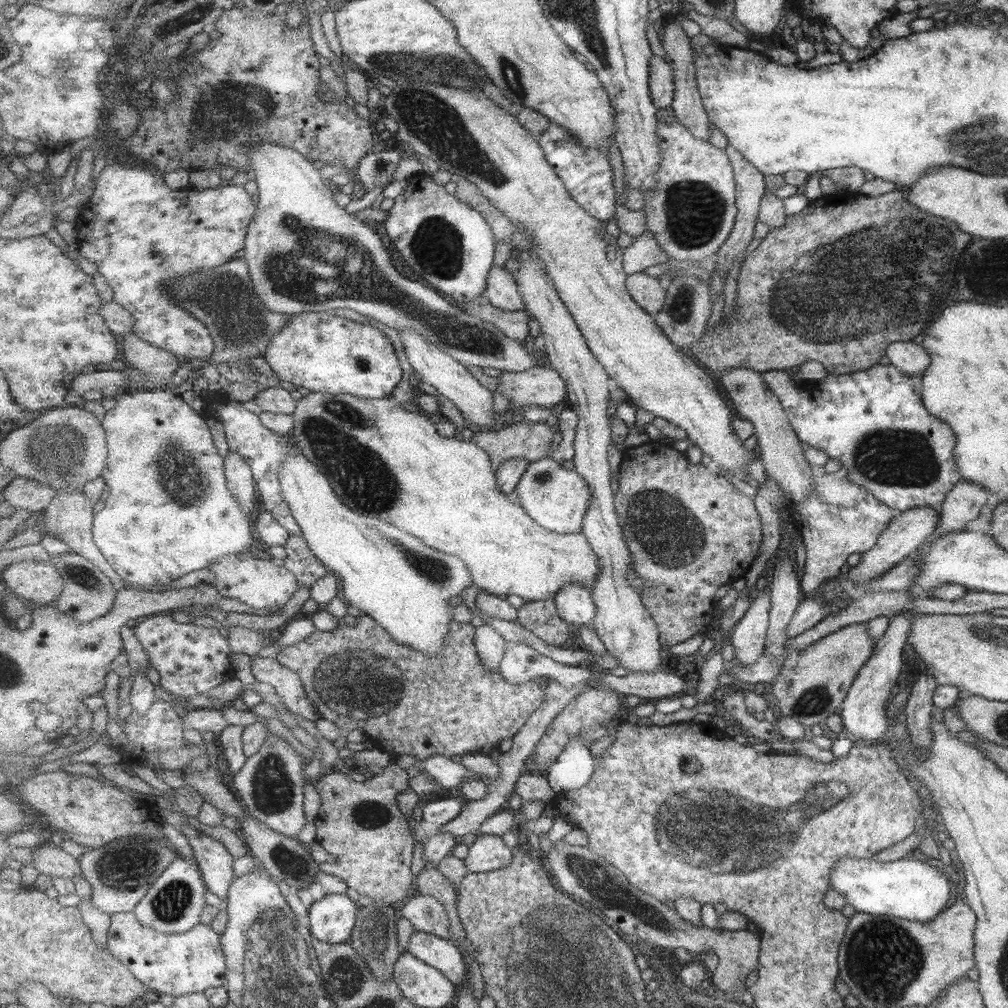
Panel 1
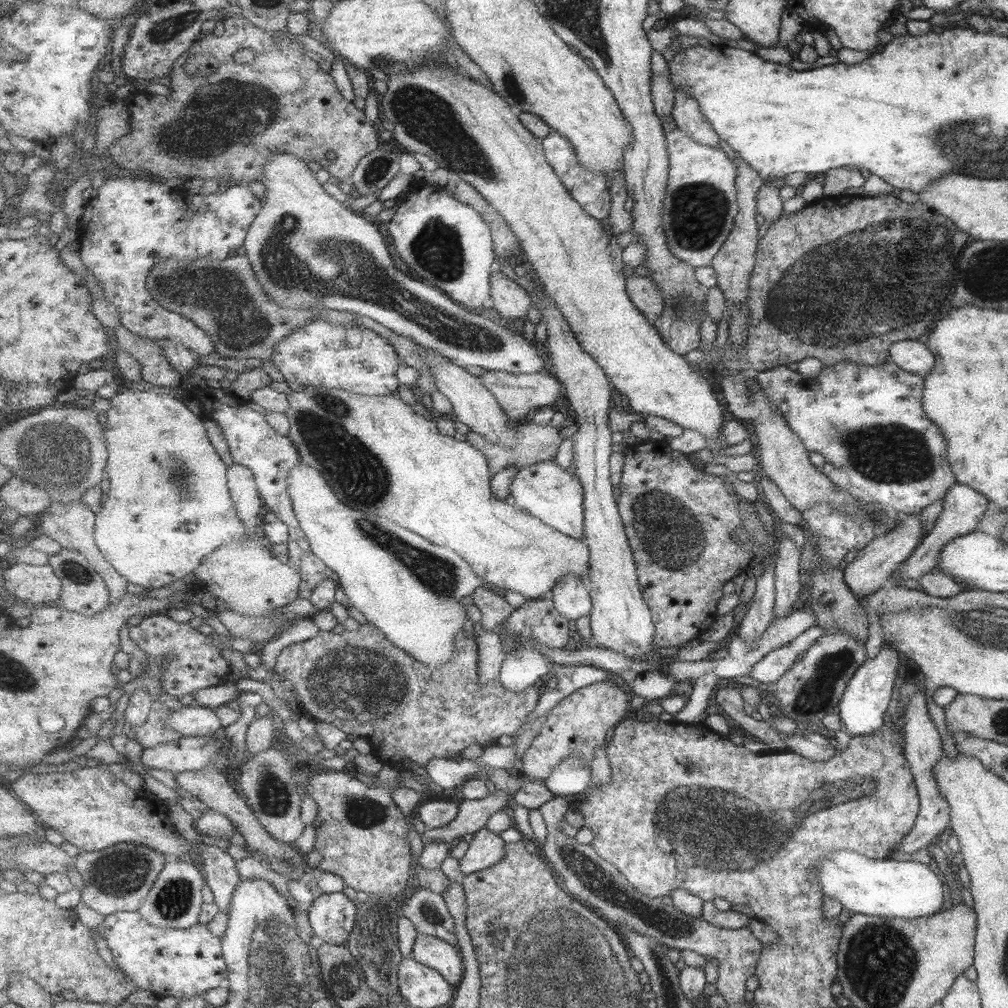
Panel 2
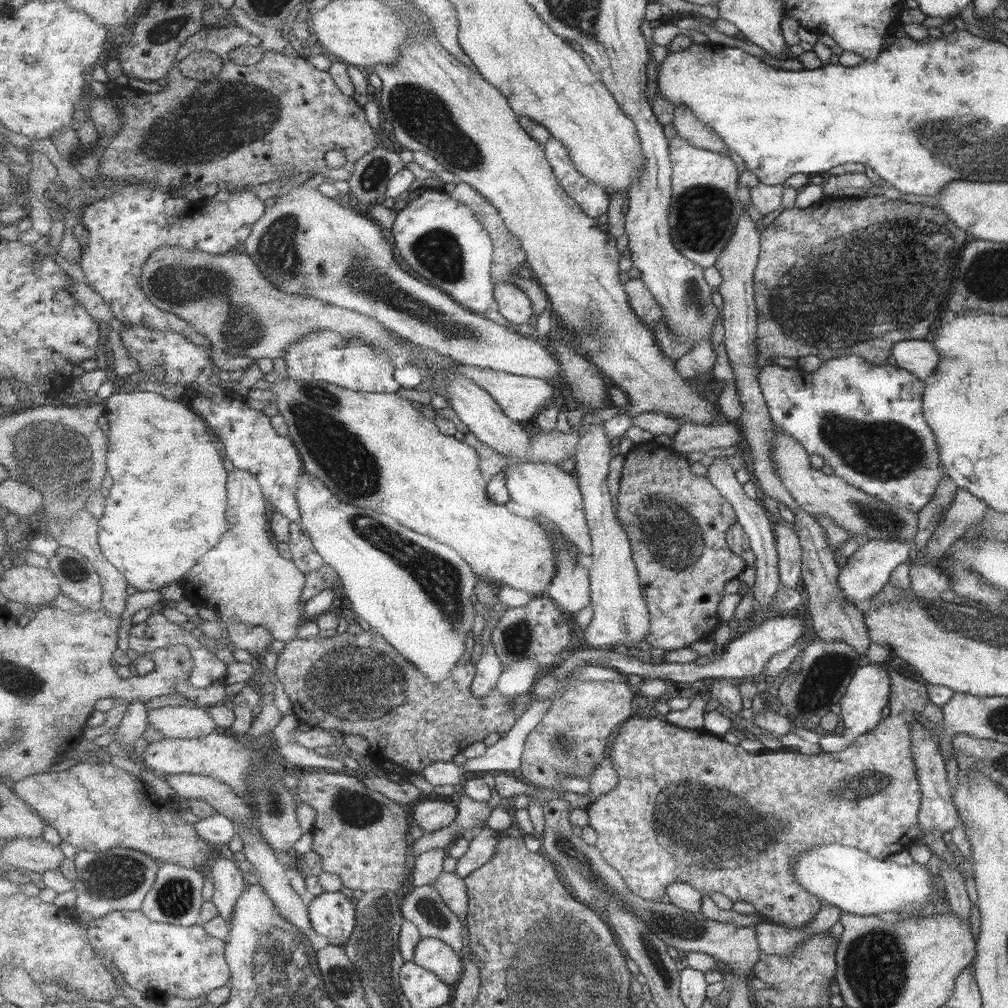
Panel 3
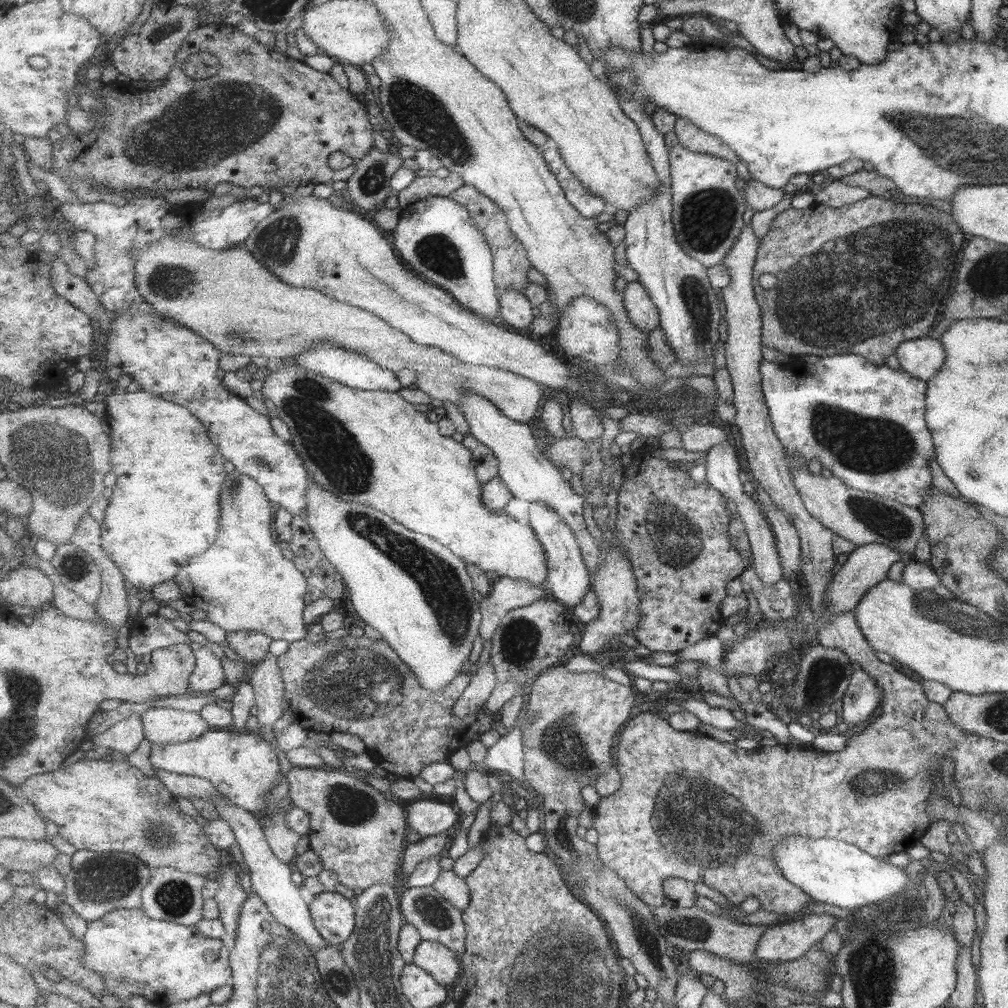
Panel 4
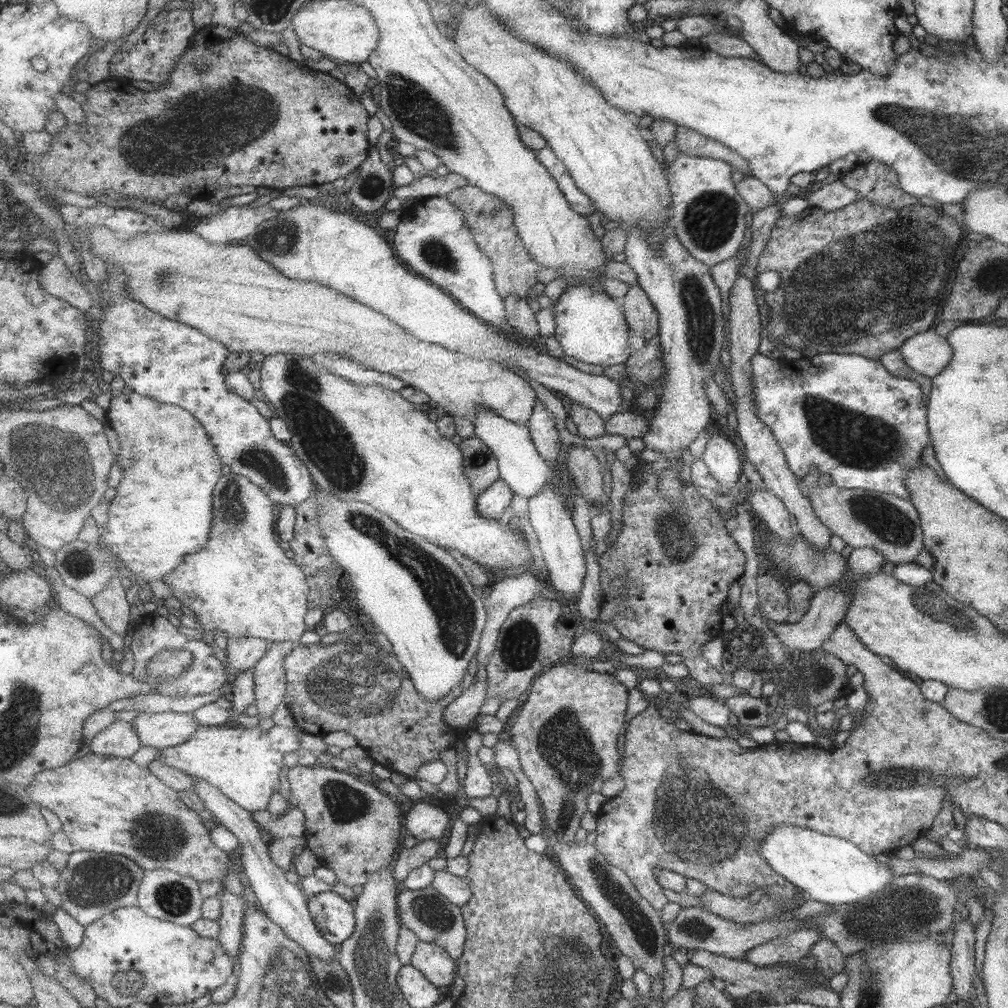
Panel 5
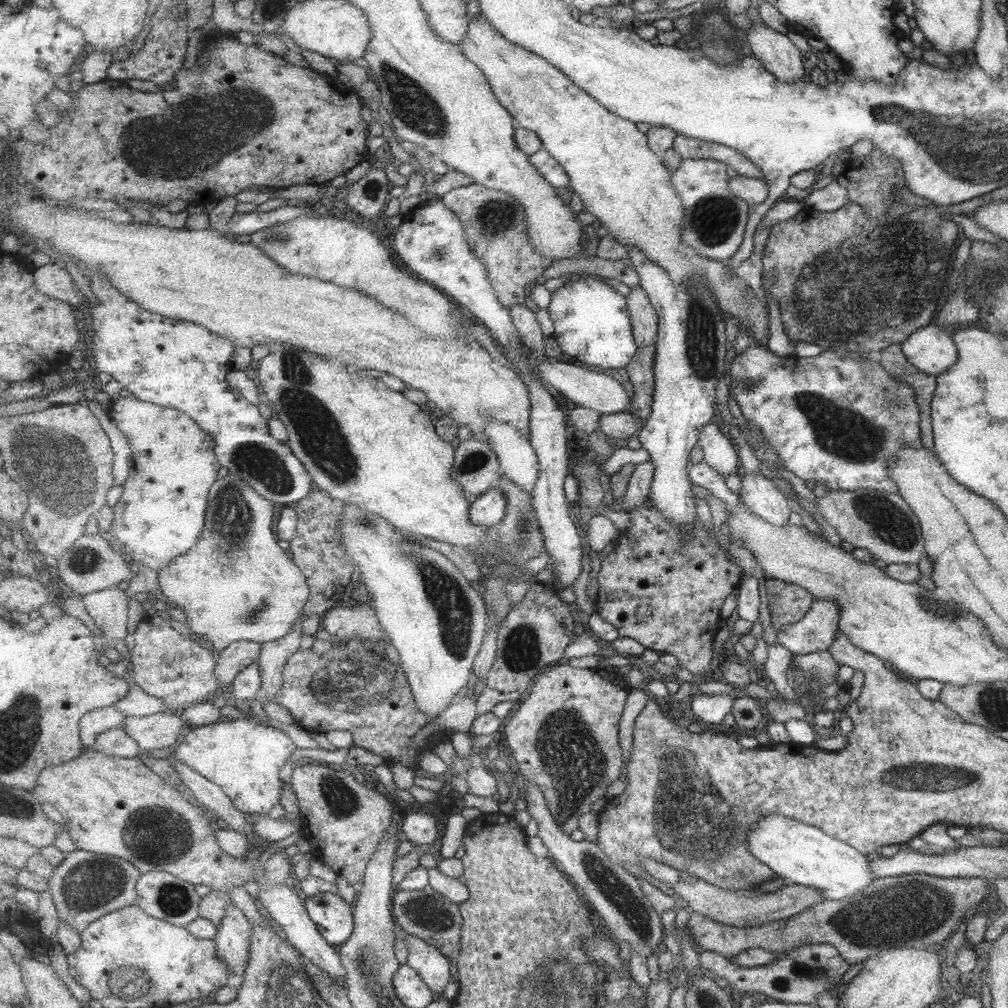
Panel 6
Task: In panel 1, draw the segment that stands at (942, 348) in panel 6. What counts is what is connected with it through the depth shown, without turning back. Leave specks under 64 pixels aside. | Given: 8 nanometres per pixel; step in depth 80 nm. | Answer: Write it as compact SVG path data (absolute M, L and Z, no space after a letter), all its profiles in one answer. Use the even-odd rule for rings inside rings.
M911 341L893 342L886 351L889 351L886 363L905 375L921 376L929 367L929 355L926 350Z

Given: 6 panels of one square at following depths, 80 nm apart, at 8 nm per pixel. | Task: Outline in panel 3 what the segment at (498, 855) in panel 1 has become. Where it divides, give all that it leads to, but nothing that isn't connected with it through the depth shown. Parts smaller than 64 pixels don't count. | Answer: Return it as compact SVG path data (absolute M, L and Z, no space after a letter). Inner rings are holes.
M482 828L471 840L470 848L463 858L458 860L456 870L460 879L466 879L472 872L478 868L485 866L493 856L495 856L495 848L497 848L497 838L502 832L491 830L491 828Z

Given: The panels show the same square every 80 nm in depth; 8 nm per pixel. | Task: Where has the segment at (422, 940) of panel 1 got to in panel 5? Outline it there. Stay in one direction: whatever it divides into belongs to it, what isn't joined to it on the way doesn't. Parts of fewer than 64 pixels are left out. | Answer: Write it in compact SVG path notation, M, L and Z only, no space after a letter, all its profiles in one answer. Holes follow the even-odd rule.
M419 941L416 944L412 965L437 987L451 986L455 980L454 958L438 944Z

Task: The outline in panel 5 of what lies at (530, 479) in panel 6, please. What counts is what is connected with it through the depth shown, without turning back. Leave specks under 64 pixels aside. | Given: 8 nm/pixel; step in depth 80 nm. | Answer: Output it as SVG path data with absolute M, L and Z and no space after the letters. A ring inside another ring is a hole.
M478 408L478 416L474 422L474 434L485 442L495 455L496 473L517 494L531 498L552 483L552 470L533 443L528 425L515 424L490 408Z

